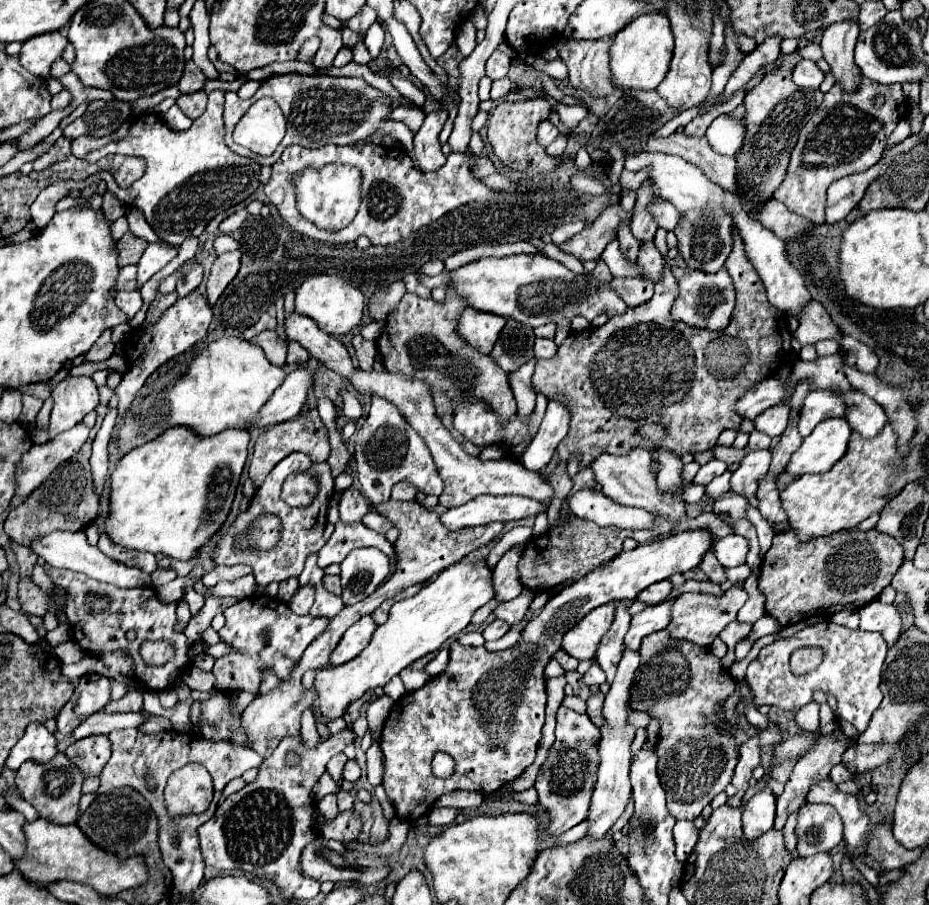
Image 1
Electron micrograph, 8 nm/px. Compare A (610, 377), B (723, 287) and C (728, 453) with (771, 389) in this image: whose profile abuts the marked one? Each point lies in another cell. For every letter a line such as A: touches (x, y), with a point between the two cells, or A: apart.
A: touches (746, 392)
B: apart
C: apart

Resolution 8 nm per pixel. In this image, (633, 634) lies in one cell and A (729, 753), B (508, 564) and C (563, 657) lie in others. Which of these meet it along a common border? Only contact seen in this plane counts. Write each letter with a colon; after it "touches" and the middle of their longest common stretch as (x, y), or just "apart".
A: touches (649, 634)
B: apart
C: apart

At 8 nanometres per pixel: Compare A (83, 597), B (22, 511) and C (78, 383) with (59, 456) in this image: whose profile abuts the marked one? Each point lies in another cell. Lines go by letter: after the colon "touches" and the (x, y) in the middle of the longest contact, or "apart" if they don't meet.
A: apart
B: touches (60, 465)
C: touches (70, 428)

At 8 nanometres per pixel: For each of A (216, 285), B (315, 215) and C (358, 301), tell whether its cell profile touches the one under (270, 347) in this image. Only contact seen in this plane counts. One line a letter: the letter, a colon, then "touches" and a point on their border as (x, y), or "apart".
A: apart
B: apart
C: apart

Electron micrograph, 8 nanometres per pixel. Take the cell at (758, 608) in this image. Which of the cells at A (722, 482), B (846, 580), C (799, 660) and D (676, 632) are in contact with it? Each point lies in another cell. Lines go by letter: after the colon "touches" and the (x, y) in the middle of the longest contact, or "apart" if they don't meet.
A: apart
B: touches (761, 594)
C: apart
D: touches (745, 602)

